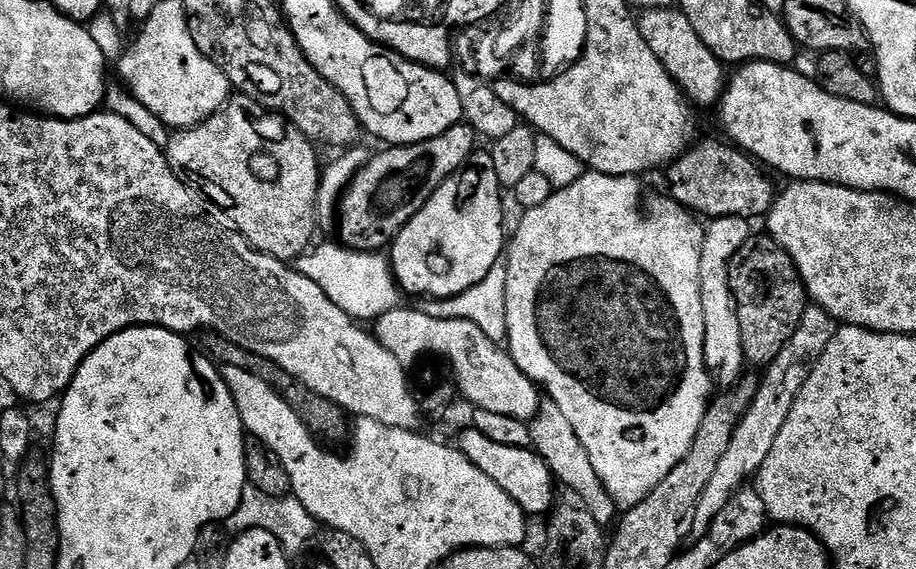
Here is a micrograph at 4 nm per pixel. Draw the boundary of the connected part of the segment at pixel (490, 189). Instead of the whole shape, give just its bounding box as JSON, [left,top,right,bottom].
[390,150,506,300]

